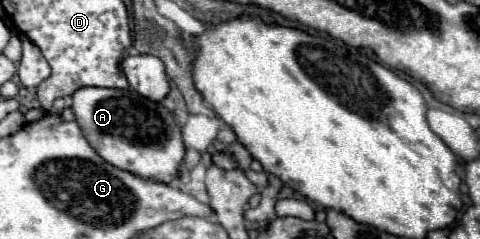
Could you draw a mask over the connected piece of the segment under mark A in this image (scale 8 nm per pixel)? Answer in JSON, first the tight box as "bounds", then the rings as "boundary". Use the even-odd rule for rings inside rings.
{"bounds":[71,86,185,184],"boundary":[[[85,86],[73,92],[71,110],[93,150],[115,168],[165,184],[177,178],[185,146],[181,140],[181,128],[173,120],[173,114],[165,112],[163,104],[151,102],[131,88],[115,90]]]}

